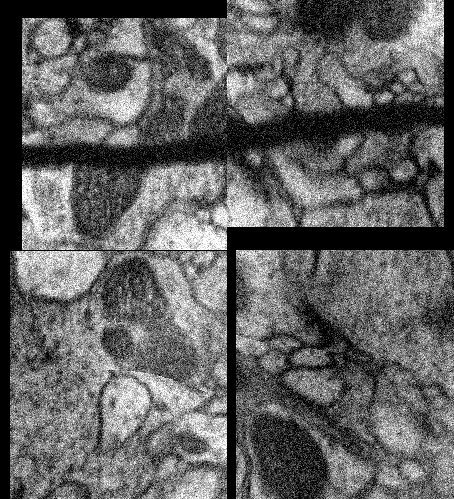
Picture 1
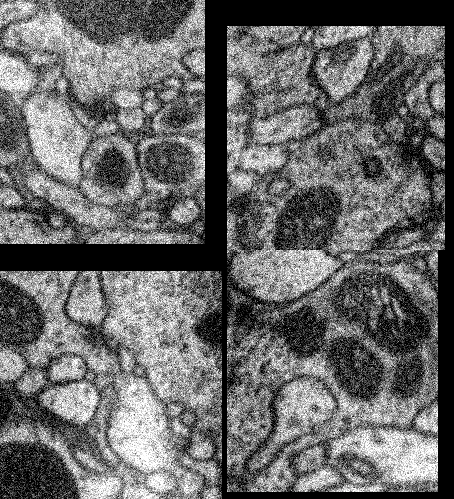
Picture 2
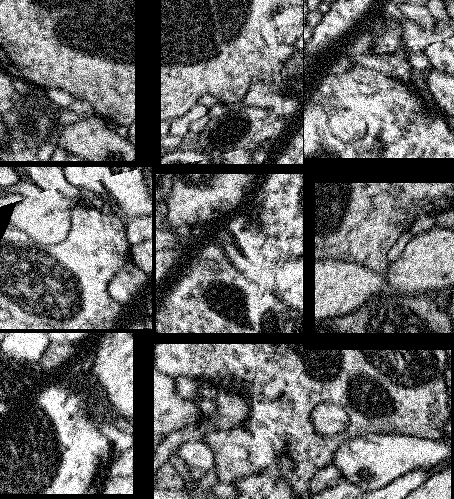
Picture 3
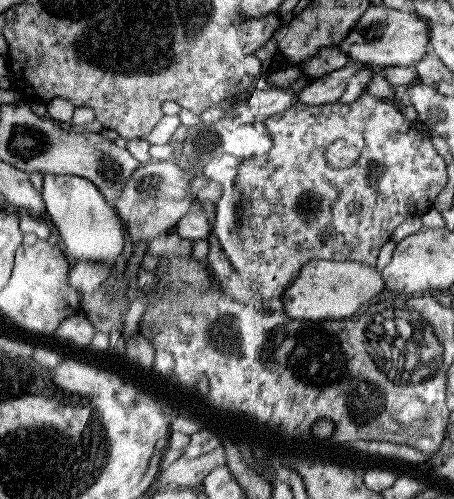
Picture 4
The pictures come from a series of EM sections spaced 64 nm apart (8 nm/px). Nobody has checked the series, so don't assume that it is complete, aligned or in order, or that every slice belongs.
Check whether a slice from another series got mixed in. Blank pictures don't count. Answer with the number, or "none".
none

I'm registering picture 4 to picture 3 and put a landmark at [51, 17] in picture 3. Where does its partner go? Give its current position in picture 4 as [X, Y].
[63, 29]

